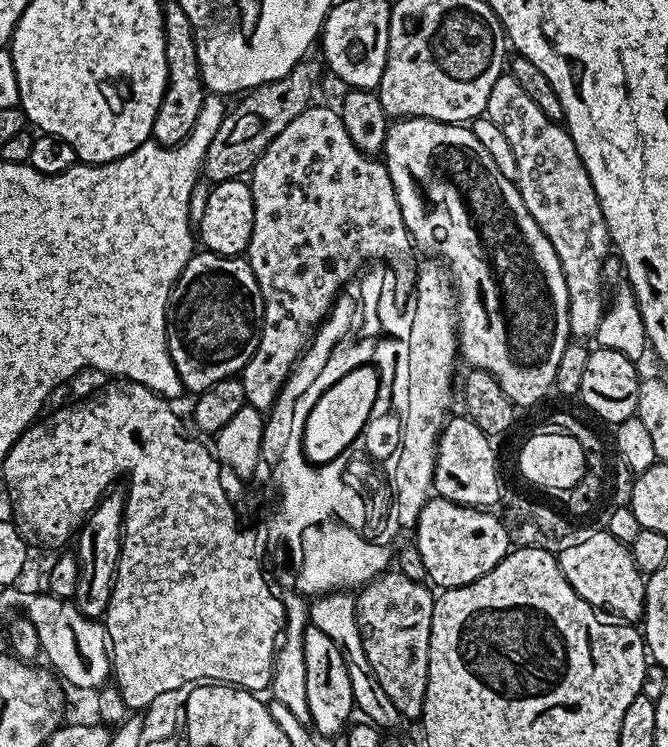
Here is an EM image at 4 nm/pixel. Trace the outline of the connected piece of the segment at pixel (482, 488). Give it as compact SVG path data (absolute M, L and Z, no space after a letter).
M467 415L452 416L440 429L440 441L436 444L436 465L432 486L435 495L441 500L458 502L471 508L491 509L492 504L499 505L500 500L500 468L496 465L496 448L493 437L487 436Z

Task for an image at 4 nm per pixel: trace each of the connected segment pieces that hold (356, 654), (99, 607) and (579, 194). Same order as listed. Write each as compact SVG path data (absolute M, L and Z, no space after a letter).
M348 592L327 593L322 597L317 597L309 605L309 623L334 641L347 662L353 705L357 711L361 711L369 723L385 731L392 730L400 724L403 725L403 717L398 714L398 710L387 697L386 690L382 689L374 672L370 670L369 660L362 646L360 627L357 624L355 597Z
M109 491L96 501L90 515L80 526L78 539L75 541L74 555L80 566L78 568L78 590L74 602L82 614L91 620L100 620L110 606L112 584L117 578L117 568L124 538L124 509L126 496L123 491Z
M505 74L503 76L500 76L498 78L498 82L494 82L494 90L490 90L490 102L488 103L488 111L486 113L487 119L490 119L494 121L496 124L500 125L500 129L502 130L502 134L506 134L506 138L510 142L510 150L514 150L514 162L518 162L518 174L516 175L515 178L515 185L516 189L522 194L522 202L526 202L526 210L530 210L530 214L534 218L534 222L538 222L538 226L542 230L542 234L546 234L546 238L550 238L550 246L554 246L554 254L558 254L558 262L562 266L562 274L566 278L566 286L568 287L568 330L569 333L577 341L584 342L587 341L589 338L595 337L596 331L598 330L598 326L602 322L602 318L604 317L604 310L606 307L606 292L604 296L604 263L607 262L608 260L608 252L610 256L610 249L612 248L612 239L610 238L610 234L608 233L608 227L606 226L606 218L602 218L602 206L598 202L598 194L594 194L594 186L590 182L590 174L586 174L586 166L582 162L582 158L578 154L578 150L574 146L574 142L572 141L572 135L568 133L567 127L563 123L556 123L554 121L551 121L550 118L546 116L542 112L542 110L539 109L538 105L536 102L534 102L533 99L529 97L529 95L526 94L524 90L522 90L521 86L519 86L518 82L516 81L515 77L513 77L511 74Z

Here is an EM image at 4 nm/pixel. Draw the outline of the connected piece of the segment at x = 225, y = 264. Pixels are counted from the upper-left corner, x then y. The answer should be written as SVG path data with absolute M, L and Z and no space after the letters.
M207 250L197 251L176 279L168 299L168 349L174 370L178 370L178 378L185 389L189 393L199 394L214 386L214 382L222 382L243 372L260 341L263 321L262 294L247 259L220 256Z

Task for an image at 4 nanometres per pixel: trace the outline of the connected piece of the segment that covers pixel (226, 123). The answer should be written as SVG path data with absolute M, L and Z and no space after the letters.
M312 59L298 61L282 78L259 84L239 97L240 105L225 115L218 134L214 134L214 142L210 142L210 150L206 150L204 155L202 172L212 184L247 177L258 158L262 158L266 146L270 146L270 142L274 142L274 138L278 138L278 134L282 134L282 130L286 130L302 110L310 107L316 83L320 80L320 68L322 72L321 61Z

